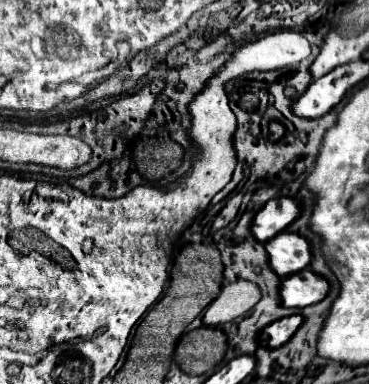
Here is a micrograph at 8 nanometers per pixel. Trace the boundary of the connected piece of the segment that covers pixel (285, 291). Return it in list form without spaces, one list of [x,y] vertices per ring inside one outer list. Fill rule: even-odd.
[[[310,269],[298,271],[280,283],[280,303],[284,307],[302,309],[322,301],[328,293],[328,283]]]

